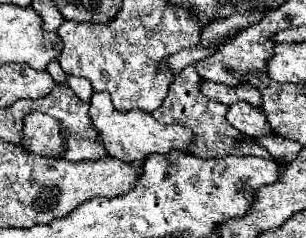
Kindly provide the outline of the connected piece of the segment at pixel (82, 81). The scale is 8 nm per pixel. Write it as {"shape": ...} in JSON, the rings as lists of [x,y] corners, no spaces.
{"shape":[[[66,76],[66,84],[72,88],[72,92],[80,98],[80,100],[84,100],[84,102],[88,102],[90,100],[90,96],[92,96],[92,86],[90,86],[90,82],[86,80],[86,78],[80,78],[80,76]]]}

